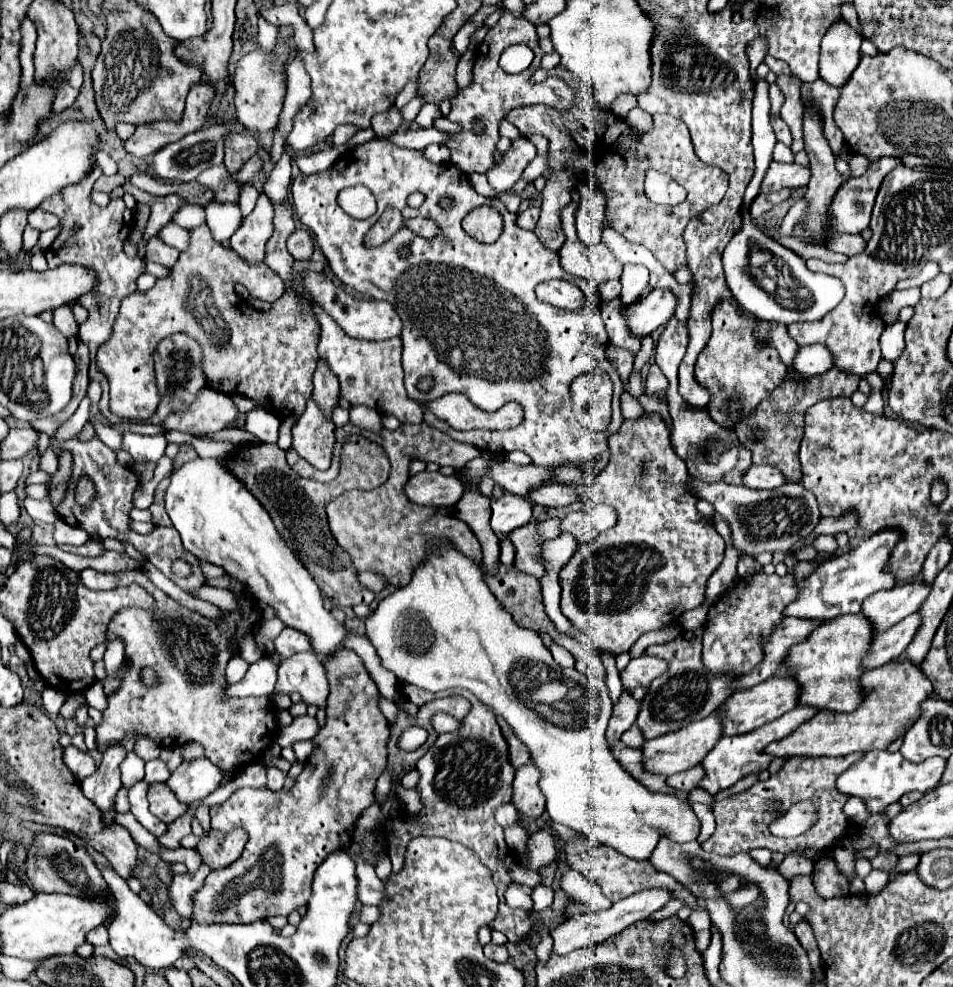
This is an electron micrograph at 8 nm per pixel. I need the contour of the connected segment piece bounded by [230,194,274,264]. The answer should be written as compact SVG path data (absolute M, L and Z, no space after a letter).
M260 194L252 214L244 218L242 226L230 238L230 248L246 264L264 262L264 252L266 252L264 246L270 240L272 230L274 230L272 220L274 220L274 206L264 194Z

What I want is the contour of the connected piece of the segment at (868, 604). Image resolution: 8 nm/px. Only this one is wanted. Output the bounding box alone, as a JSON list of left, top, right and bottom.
[860,582,930,632]

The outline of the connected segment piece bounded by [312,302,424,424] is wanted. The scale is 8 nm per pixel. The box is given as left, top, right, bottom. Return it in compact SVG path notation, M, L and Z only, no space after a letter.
M312 302L312 312L318 316L320 324L320 342L318 354L332 366L332 372L340 380L340 396L346 398L350 404L364 404L380 412L394 414L402 424L420 424L423 422L424 406L416 404L406 396L404 390L404 370L400 352L402 340L390 338L382 342L368 342L360 338L350 338L344 330L318 306Z

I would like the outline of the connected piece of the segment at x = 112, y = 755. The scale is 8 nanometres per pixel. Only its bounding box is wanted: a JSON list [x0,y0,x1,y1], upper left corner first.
[80,744,126,812]

